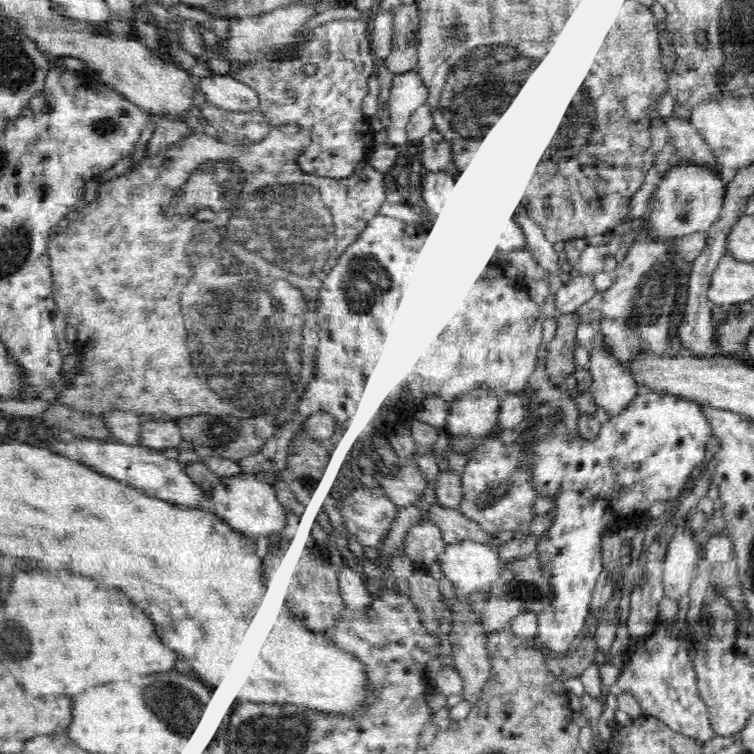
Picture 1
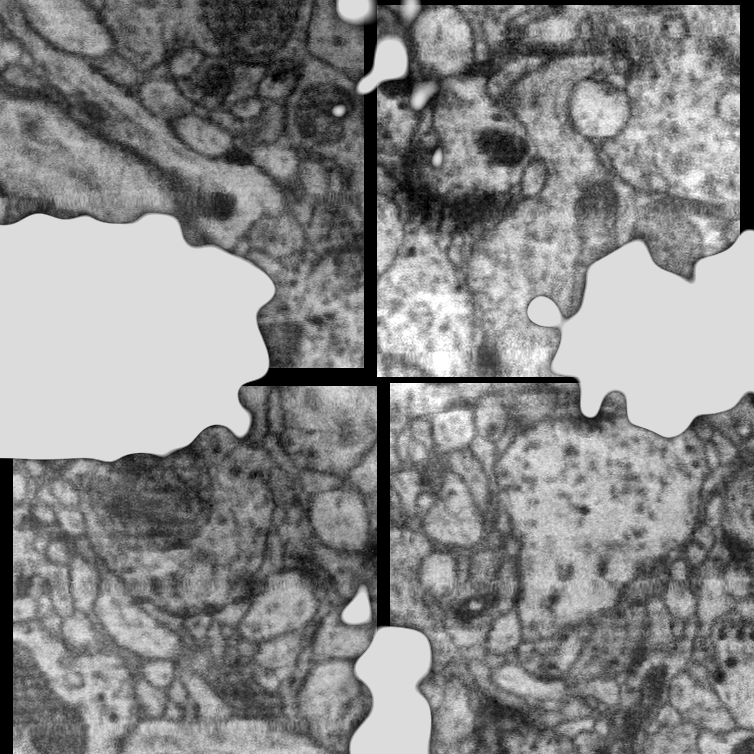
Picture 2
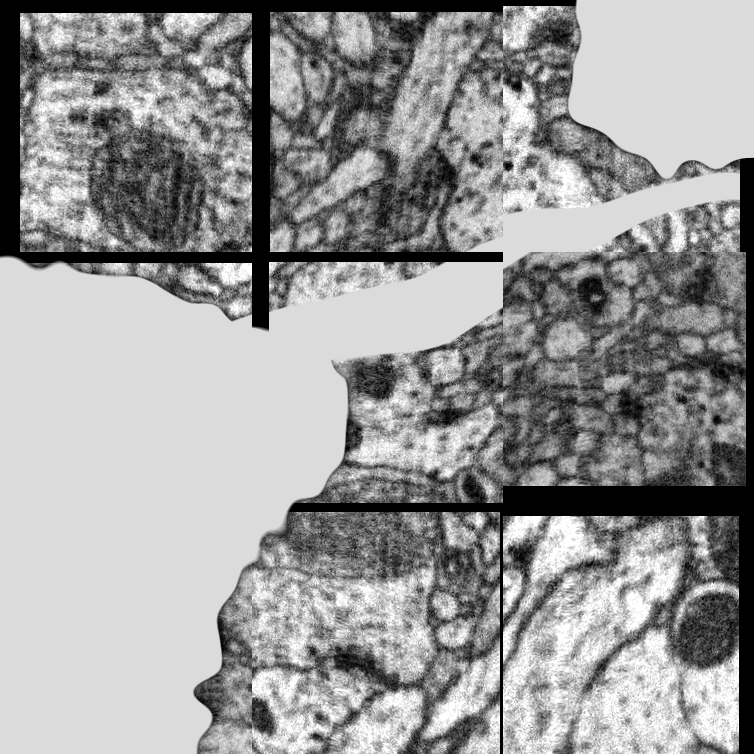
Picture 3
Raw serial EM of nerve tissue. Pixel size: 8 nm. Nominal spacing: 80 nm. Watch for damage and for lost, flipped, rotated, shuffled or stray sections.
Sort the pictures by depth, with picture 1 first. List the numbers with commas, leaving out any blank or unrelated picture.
1, 3, 2

